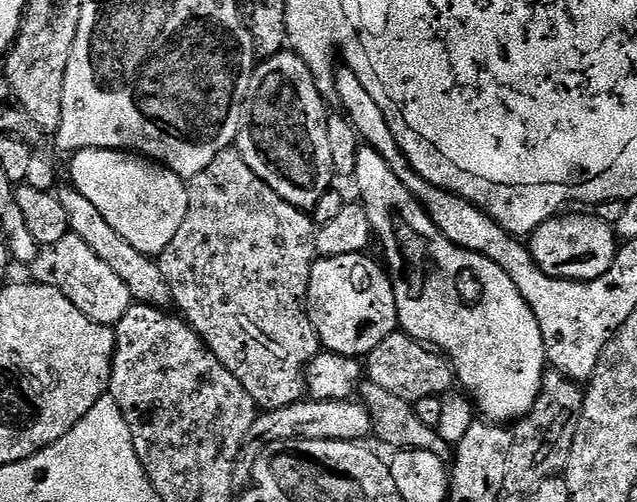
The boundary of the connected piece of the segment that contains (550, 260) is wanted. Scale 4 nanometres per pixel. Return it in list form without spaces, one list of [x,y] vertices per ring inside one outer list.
[[[559,213],[537,226],[529,235],[530,254],[539,268],[553,278],[567,278],[570,282],[591,282],[604,276],[612,268],[620,245],[611,223],[598,218],[597,213]]]

